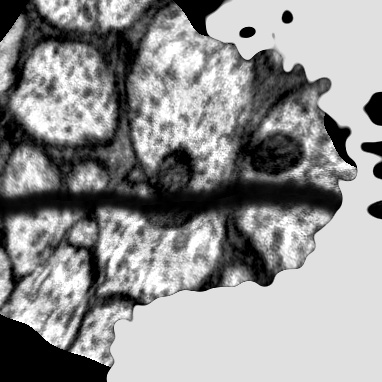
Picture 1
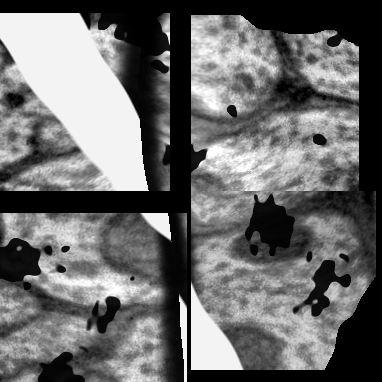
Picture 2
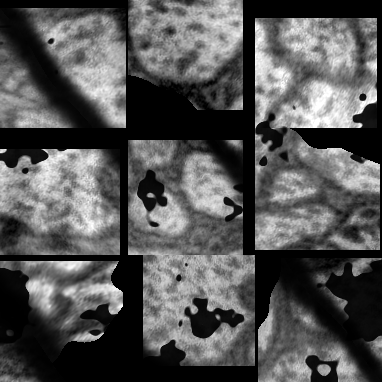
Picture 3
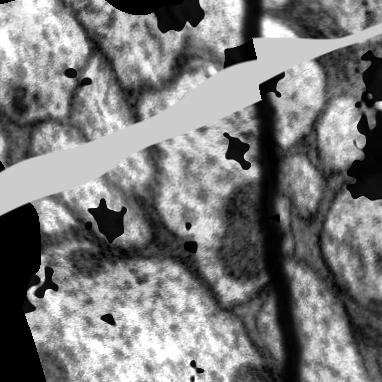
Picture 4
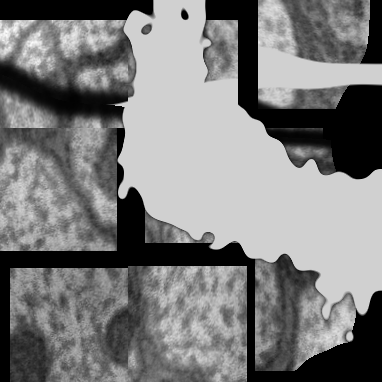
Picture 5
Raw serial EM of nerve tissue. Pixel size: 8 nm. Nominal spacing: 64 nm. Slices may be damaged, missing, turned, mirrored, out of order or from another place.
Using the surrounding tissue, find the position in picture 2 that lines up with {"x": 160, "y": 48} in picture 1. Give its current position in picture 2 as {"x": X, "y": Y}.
{"x": 320, "y": 123}

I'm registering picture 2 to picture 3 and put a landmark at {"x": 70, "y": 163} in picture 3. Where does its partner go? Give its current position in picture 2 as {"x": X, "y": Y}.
{"x": 266, "y": 184}

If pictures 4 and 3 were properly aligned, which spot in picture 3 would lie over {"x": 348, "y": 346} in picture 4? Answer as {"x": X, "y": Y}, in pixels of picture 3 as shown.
{"x": 15, "y": 213}

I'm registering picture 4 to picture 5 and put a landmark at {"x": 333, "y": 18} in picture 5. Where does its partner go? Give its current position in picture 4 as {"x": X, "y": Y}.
{"x": 344, "y": 19}

